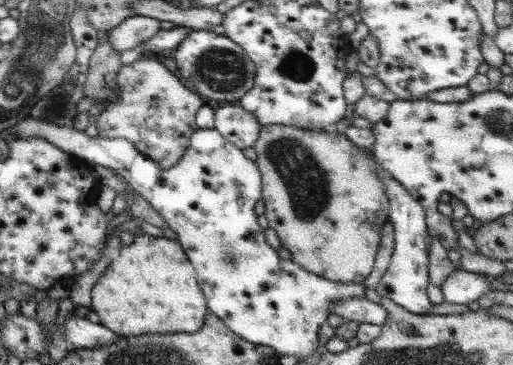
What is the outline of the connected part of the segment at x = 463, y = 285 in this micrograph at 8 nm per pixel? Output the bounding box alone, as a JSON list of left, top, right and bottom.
[439,271,491,304]

